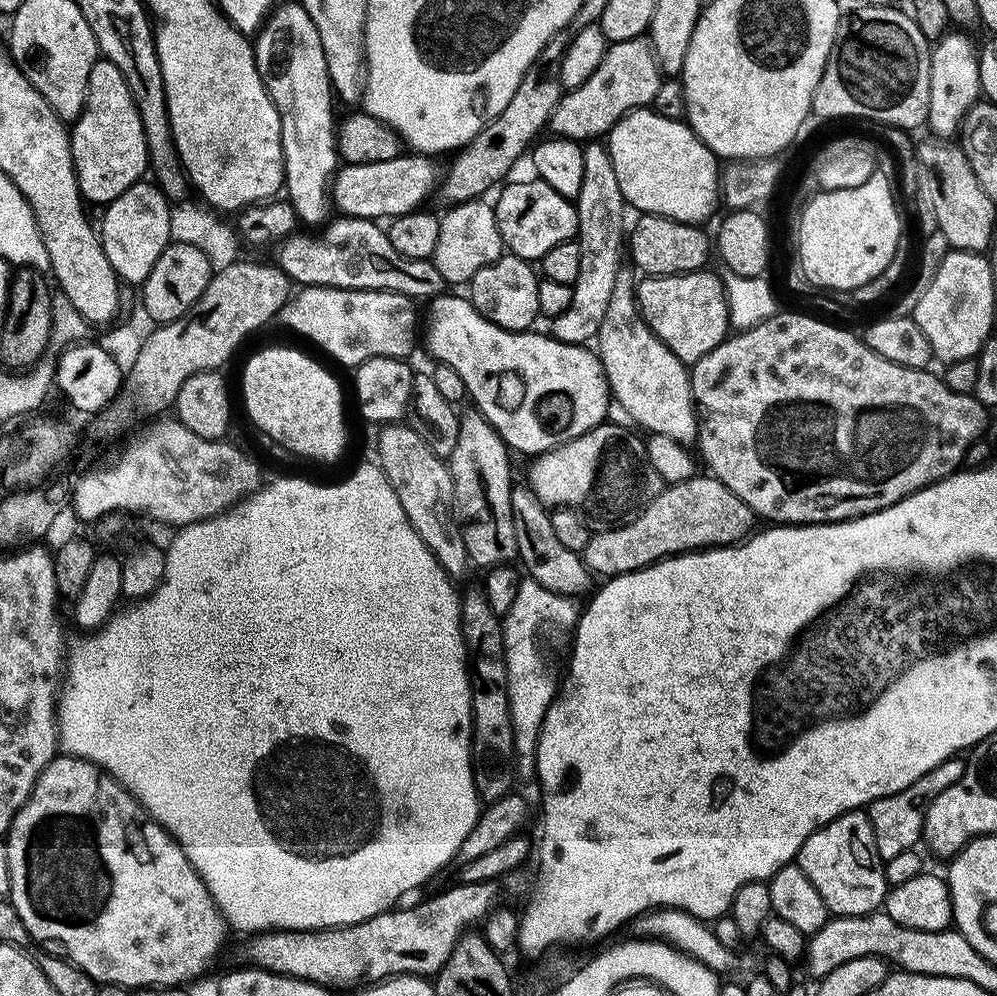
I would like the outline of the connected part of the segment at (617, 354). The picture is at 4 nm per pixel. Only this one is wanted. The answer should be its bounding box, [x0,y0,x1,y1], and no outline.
[598,271,700,446]

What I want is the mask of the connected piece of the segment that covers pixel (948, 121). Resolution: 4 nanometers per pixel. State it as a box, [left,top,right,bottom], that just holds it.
[927,30,981,141]

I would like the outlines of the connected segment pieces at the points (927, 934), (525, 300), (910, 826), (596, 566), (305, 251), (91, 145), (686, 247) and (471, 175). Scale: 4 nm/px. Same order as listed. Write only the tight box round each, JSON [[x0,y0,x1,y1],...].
[[806,912,981,980],[470,254,541,332],[866,759,968,862],[584,474,758,578],[278,218,446,302],[71,58,149,206],[630,216,714,277],[442,58,564,205]]

